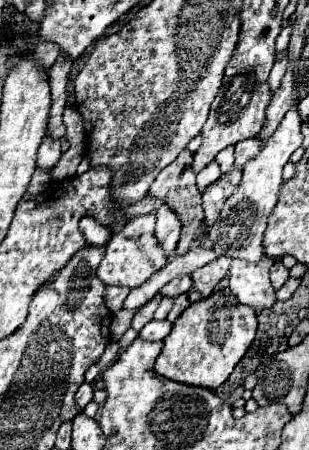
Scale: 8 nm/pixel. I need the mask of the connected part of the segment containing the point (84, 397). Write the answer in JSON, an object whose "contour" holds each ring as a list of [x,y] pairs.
{"contour":[[[83,382],[83,384],[79,386],[79,390],[75,392],[75,404],[77,404],[79,408],[85,408],[85,406],[91,402],[91,398],[93,398],[93,388],[91,388],[91,384]]]}

